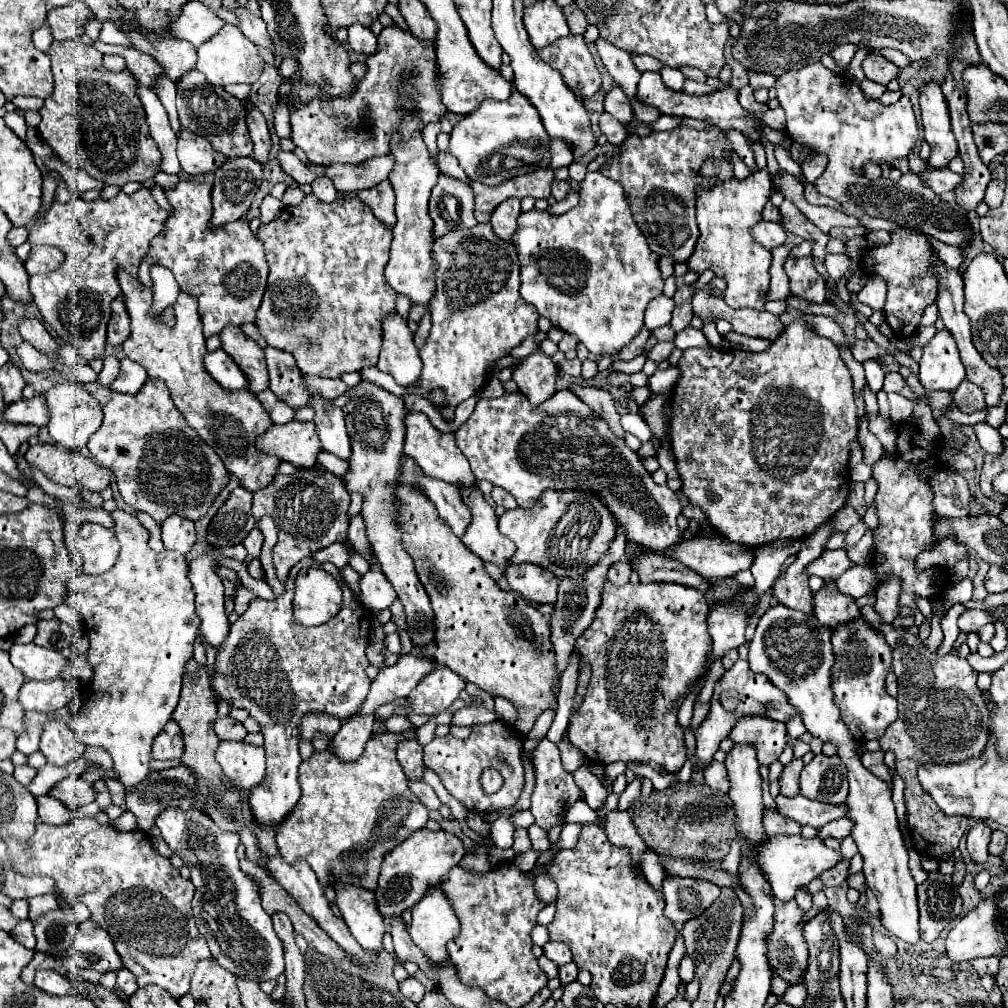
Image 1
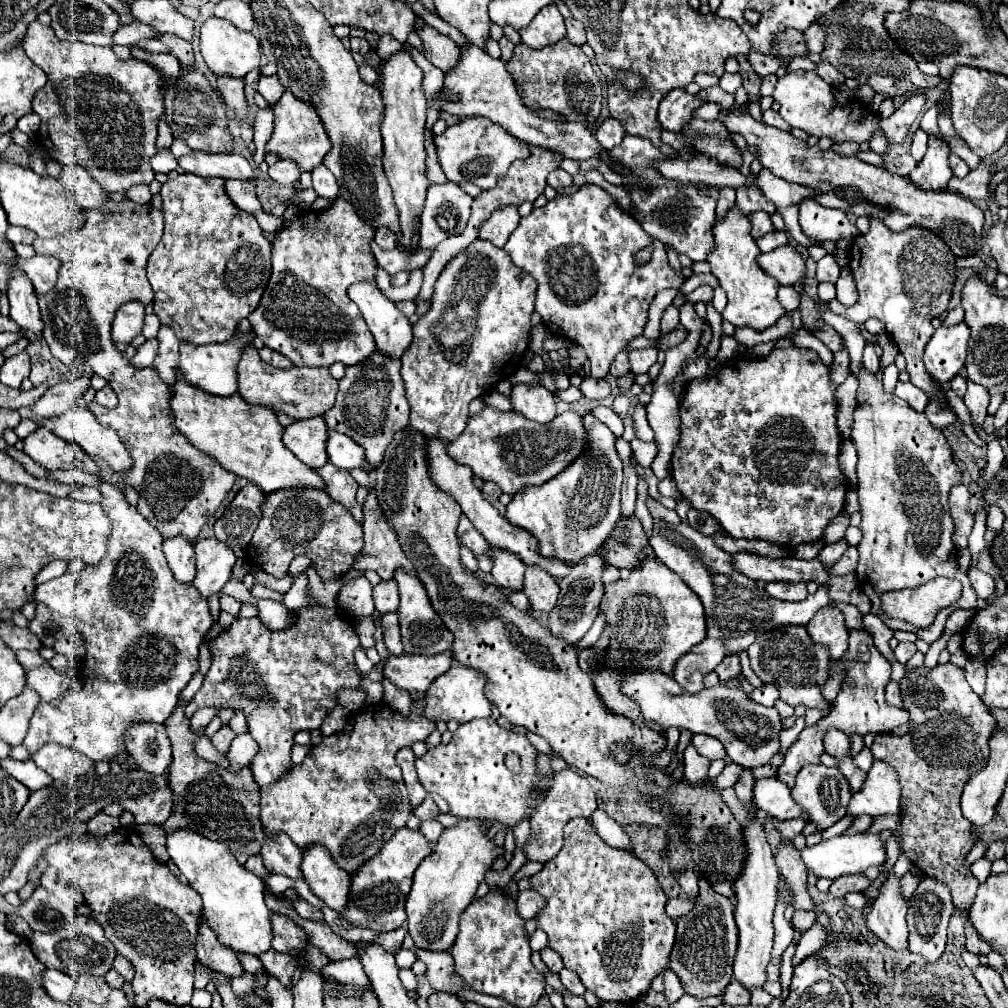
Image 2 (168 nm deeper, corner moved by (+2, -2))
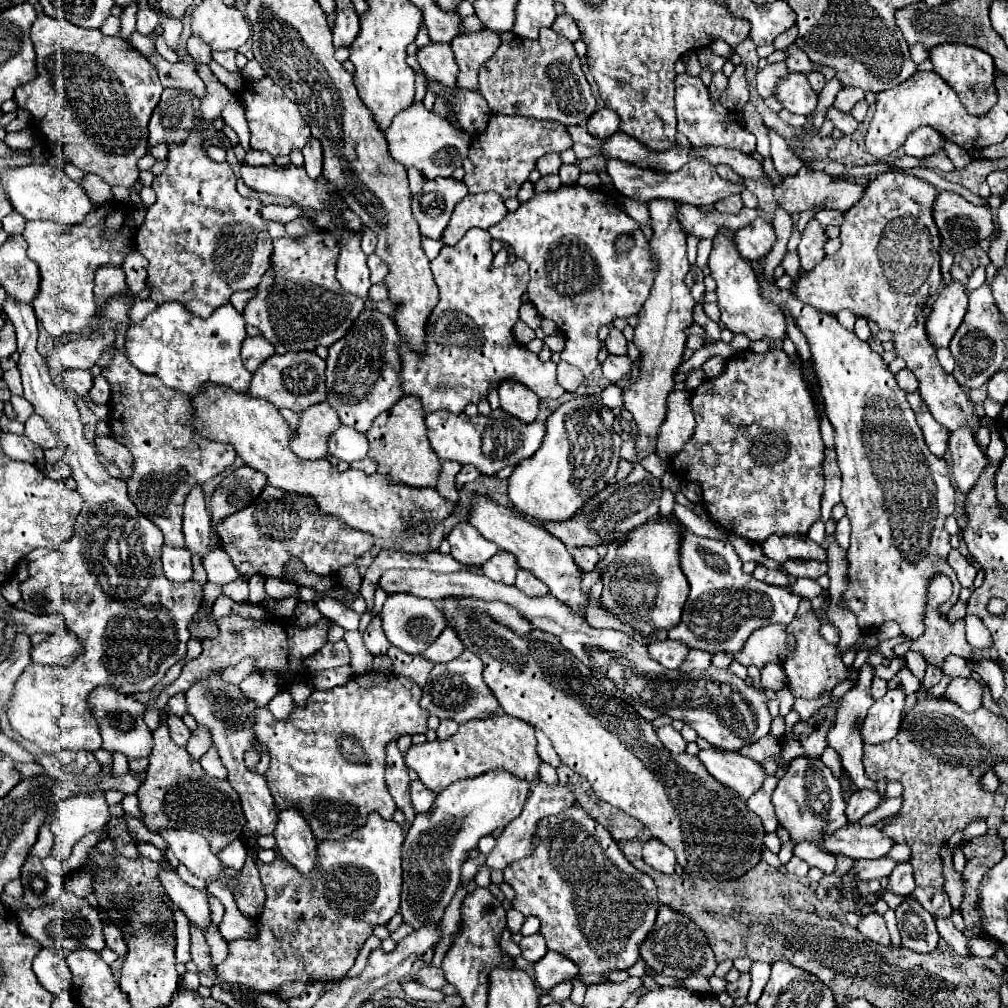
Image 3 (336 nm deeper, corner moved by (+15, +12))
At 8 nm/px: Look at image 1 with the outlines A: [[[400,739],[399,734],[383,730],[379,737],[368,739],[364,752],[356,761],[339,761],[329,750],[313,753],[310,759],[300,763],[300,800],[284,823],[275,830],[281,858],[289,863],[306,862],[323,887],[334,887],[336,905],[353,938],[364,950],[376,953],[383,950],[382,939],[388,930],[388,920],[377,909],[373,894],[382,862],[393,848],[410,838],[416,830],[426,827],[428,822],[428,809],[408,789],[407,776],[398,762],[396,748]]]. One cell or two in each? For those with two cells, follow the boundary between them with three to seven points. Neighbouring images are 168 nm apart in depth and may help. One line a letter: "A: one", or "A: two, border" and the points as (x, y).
A: two, border (334, 887), (341, 882), (343, 884), (356, 885), (373, 892)

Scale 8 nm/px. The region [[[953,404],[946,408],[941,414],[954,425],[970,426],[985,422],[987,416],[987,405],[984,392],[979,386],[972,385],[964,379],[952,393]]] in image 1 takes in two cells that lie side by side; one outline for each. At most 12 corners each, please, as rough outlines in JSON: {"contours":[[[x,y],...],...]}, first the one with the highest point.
{"contours":[[[964,379],[952,393],[953,403],[972,414],[987,408],[984,392]],[[955,403],[941,414],[954,425],[985,422],[987,408],[964,414]]]}

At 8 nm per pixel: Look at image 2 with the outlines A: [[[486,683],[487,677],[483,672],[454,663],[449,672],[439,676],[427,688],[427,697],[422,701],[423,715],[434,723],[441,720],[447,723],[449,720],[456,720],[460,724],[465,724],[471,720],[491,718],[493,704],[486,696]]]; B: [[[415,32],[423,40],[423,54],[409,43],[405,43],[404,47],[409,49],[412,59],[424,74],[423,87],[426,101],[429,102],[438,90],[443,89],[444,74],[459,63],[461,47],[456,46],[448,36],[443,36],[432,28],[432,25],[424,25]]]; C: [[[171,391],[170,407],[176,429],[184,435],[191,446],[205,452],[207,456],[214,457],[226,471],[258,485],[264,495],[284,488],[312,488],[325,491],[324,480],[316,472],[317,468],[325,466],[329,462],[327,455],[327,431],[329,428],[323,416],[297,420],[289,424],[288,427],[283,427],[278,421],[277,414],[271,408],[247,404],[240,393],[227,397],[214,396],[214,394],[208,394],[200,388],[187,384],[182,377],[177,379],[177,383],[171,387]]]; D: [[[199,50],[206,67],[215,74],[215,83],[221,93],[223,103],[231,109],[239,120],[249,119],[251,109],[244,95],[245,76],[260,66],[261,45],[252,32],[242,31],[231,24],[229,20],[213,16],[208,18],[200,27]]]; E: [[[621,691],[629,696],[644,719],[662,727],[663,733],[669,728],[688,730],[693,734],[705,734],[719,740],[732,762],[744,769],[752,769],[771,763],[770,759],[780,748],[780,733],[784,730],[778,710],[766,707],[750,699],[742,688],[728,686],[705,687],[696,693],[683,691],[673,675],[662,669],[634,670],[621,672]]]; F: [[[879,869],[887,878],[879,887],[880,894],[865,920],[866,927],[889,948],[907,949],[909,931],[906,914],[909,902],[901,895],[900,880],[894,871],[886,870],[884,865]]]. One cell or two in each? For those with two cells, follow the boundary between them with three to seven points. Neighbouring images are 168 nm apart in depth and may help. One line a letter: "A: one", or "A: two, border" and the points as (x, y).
A: one
B: two, border (422, 55), (433, 64), (443, 74)
C: two, border (285, 427), (281, 438), (283, 445), (294, 456), (315, 470)
D: two, border (215, 75), (229, 74), (241, 79)
E: one
F: one

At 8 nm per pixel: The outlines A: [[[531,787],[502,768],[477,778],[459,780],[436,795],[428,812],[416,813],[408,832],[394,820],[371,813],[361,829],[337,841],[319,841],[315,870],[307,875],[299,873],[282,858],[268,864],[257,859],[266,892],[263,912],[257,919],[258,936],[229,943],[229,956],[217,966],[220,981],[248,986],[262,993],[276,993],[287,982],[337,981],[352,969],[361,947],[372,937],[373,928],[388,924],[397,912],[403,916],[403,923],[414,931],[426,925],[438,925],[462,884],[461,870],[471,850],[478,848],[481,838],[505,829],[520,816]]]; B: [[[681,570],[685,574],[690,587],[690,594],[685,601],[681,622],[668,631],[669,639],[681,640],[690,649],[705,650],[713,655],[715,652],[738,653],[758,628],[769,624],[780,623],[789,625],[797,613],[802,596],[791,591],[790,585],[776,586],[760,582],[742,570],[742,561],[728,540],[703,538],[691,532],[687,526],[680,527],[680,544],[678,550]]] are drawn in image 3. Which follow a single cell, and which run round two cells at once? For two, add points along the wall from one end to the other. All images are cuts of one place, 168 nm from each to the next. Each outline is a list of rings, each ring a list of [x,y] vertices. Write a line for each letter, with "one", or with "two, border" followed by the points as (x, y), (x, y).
A: two, border (406, 832), (401, 847), (401, 891), (399, 894), (398, 911)
B: one

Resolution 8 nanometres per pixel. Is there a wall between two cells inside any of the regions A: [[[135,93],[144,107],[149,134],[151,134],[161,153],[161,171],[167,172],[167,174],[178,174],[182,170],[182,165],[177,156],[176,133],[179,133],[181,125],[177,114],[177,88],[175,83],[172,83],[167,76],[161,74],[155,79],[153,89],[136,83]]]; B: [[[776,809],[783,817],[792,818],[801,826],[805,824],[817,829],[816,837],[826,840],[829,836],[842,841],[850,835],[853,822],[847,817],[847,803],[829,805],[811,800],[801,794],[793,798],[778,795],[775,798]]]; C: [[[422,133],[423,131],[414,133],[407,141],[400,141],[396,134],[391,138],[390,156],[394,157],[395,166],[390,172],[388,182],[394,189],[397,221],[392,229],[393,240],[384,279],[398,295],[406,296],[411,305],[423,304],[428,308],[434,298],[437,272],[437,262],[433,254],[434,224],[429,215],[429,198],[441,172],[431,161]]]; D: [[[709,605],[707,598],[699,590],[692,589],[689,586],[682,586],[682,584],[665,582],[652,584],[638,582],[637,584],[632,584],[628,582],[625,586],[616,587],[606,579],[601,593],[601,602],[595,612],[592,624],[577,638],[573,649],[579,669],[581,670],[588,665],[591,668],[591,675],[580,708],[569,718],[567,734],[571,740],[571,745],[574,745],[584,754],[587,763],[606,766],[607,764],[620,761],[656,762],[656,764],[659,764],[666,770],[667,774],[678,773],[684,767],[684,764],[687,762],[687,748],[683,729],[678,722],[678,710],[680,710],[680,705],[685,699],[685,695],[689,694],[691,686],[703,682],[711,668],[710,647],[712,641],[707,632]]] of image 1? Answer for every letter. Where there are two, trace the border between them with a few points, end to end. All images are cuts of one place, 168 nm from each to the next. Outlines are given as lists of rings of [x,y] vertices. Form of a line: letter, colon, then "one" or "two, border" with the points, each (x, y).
A: two, border (153, 89), (152, 91), (165, 109), (171, 128), (175, 133)
B: two, border (846, 817), (833, 819), (817, 829)
C: one
D: one

